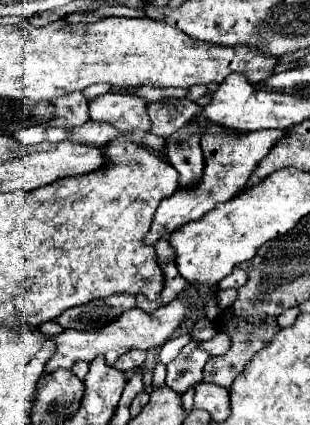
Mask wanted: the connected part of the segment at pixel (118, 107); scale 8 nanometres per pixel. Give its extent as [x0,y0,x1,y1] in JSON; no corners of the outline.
[89,93,151,131]

